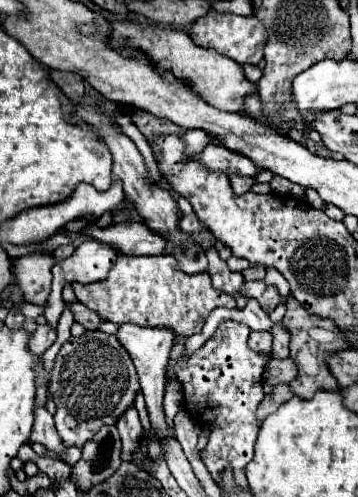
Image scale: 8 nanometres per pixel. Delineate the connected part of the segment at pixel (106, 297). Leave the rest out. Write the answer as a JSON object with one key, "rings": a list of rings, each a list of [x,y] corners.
{"rings":[[[118,256],[104,282],[72,284],[78,302],[94,310],[102,320],[114,324],[136,324],[142,328],[168,328],[174,334],[192,336],[204,326],[208,314],[218,308],[234,308],[236,302],[210,284],[208,274],[188,276],[174,270],[174,256]]]}

